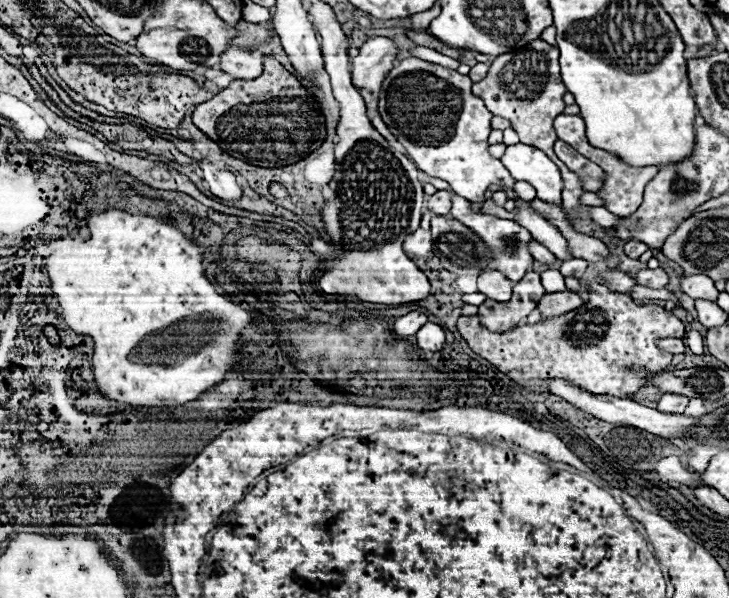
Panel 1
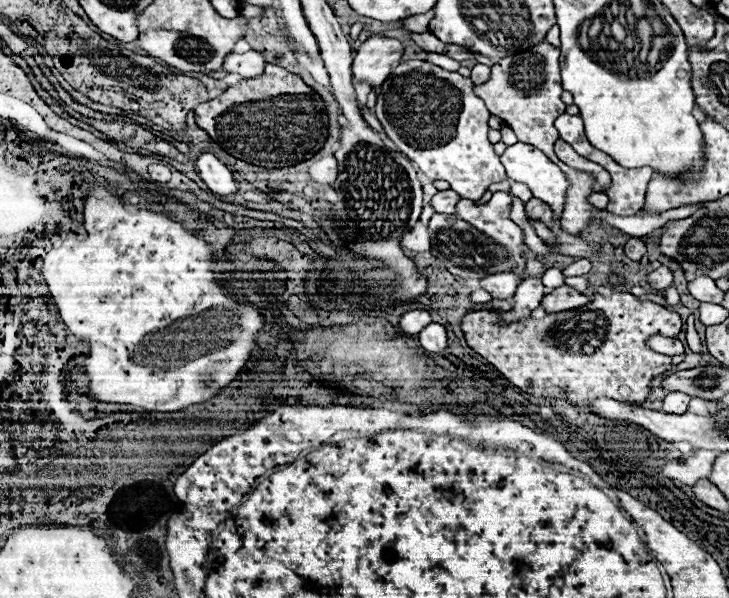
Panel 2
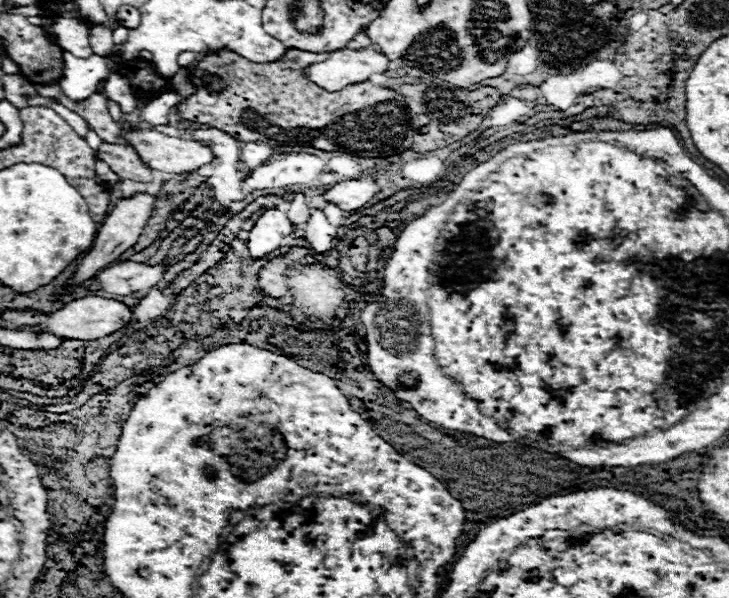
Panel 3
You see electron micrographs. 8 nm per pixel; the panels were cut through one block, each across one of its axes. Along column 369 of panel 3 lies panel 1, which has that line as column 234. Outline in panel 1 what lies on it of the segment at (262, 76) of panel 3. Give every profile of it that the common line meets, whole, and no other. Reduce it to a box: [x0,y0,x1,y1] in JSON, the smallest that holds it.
[192,56,326,168]

